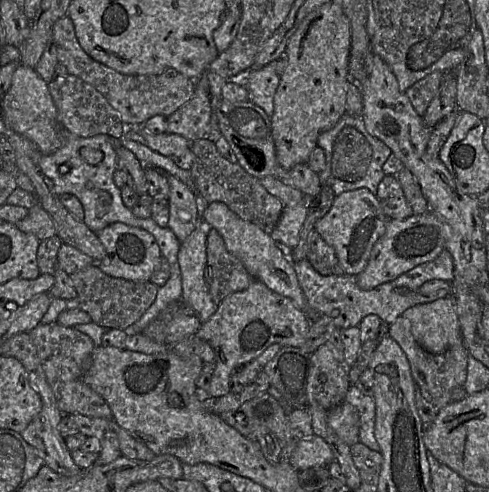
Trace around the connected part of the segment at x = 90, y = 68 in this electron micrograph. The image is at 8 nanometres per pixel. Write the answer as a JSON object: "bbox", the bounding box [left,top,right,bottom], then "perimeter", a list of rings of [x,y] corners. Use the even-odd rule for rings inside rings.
{"bbox":[51,15,196,125],"perimeter":[[[67,15],[55,22],[51,39],[55,43],[59,63],[67,68],[70,75],[81,78],[98,90],[119,113],[125,125],[143,125],[157,115],[168,118],[193,97],[196,80],[173,68],[157,75],[126,75],[94,60],[79,44],[74,23]]]}

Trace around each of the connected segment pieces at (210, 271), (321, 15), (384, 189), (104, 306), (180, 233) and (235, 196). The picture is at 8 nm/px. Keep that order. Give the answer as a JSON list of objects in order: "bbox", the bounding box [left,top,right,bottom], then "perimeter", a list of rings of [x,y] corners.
[{"bbox":[204,228,255,306],"perimeter":[[[209,228],[207,233],[204,278],[217,306],[228,295],[246,289],[255,281],[243,263],[227,250],[215,228]]]},{"bbox":[270,1,353,169],"perimeter":[[[331,1],[309,13],[286,44],[283,57],[287,60],[287,66],[280,76],[274,97],[274,112],[270,118],[277,161],[285,169],[297,164],[306,164],[310,154],[317,147],[318,136],[332,128],[346,113],[348,85],[353,82],[348,72],[350,34],[349,19],[342,8]]]},{"bbox":[377,175,413,220],"perimeter":[[[385,175],[378,186],[377,198],[387,218],[404,220],[413,215],[397,177]]]},{"bbox":[69,263,159,330],"perimeter":[[[98,263],[75,272],[69,277],[77,292],[79,308],[90,315],[93,323],[106,329],[125,330],[139,320],[155,301],[159,288],[150,280],[131,281],[107,275],[99,268]]]},{"bbox":[167,175,200,242],"perimeter":[[[167,175],[170,188],[168,227],[183,242],[200,222],[195,192],[173,175]]]},{"bbox":[191,138,284,234],"perimeter":[[[202,138],[191,143],[194,161],[191,172],[195,191],[207,203],[222,202],[241,219],[257,225],[270,234],[279,222],[284,205],[279,198],[270,194],[259,179],[247,173],[238,163],[232,163],[217,150],[212,138]]]}]

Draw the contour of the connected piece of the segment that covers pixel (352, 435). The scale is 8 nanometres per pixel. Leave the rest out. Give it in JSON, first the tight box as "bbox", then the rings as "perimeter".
{"bbox":[327,400,359,446],"perimeter":[[[343,400],[328,410],[327,423],[348,446],[359,441],[359,413],[351,403]]]}

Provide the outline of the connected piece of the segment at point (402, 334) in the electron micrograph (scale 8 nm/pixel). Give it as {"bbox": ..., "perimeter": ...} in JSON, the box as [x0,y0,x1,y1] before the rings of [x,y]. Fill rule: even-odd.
{"bbox":[388,315,469,432],"perimeter":[[[402,315],[389,325],[388,335],[399,344],[409,361],[415,388],[415,404],[424,432],[433,423],[439,411],[452,401],[451,391],[456,387],[464,387],[469,352],[463,341],[455,343],[440,354],[427,352],[417,344],[409,321]]]}

